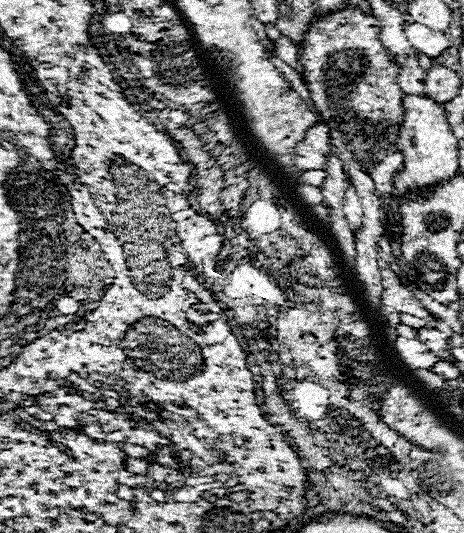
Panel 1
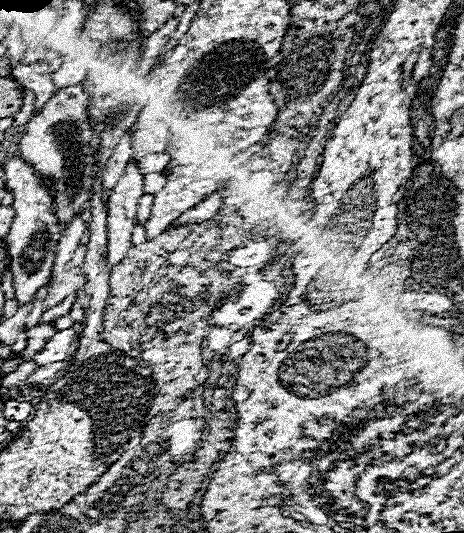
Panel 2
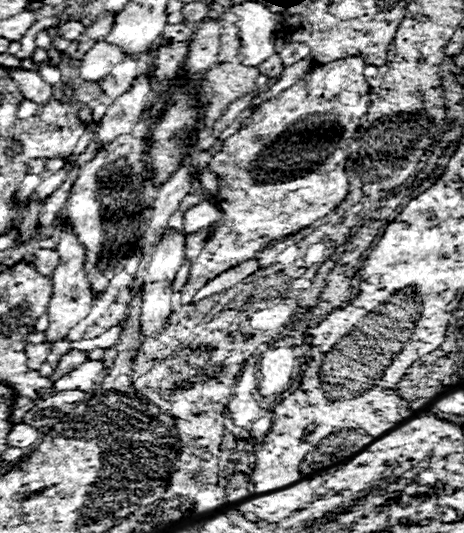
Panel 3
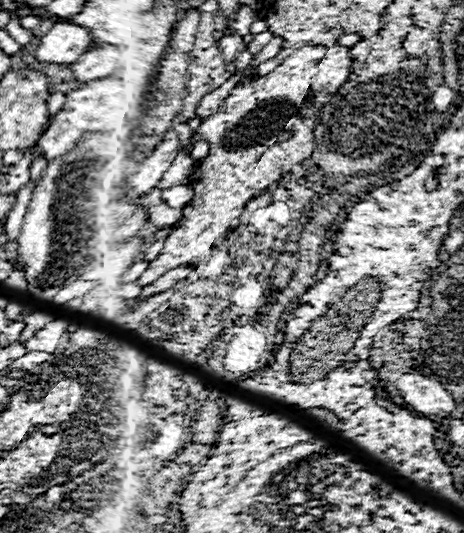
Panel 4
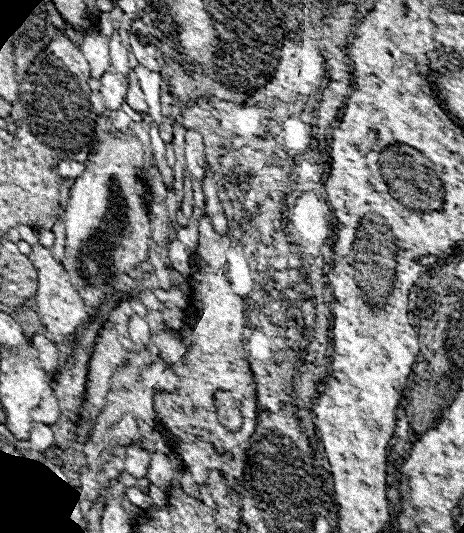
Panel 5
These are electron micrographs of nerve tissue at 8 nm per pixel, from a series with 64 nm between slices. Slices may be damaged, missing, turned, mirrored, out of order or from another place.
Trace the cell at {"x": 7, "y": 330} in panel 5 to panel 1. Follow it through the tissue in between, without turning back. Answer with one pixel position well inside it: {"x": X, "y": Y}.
{"x": 429, "y": 11}

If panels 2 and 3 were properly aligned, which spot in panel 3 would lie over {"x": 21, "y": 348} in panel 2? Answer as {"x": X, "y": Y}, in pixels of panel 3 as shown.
{"x": 46, "y": 368}

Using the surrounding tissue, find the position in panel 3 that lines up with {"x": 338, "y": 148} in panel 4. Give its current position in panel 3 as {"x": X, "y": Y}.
{"x": 370, "y": 180}

